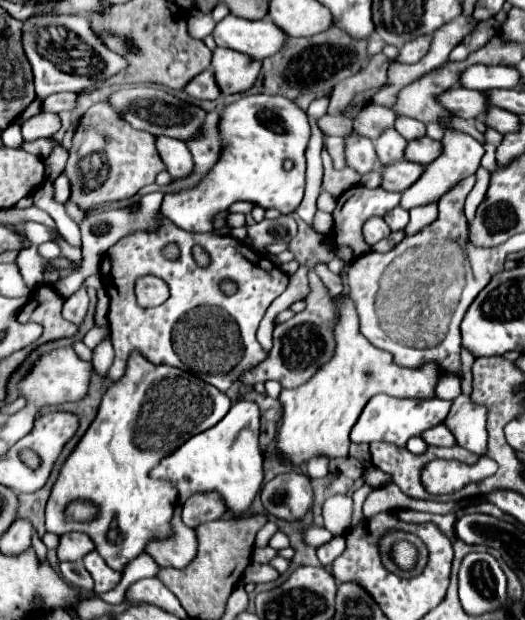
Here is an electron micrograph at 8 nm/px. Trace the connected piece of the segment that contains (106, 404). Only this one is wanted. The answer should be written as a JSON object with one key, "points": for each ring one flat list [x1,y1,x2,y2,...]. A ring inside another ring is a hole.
{"points":[[132,351,122,379,106,389,94,421,90,423,74,451,68,455,56,477,50,499,46,503,46,531,56,535,64,535,70,531,86,533,94,541,96,551,106,557,106,563,110,563,110,567,114,567,116,571,122,571,128,561,144,553,144,547,152,537,170,535,170,519,174,513,178,491,170,481,150,477,150,471,166,455,170,455,170,451,178,449,190,437,214,427,228,413,228,409,230,399,216,387,188,375,186,371,180,371,178,367,154,365,140,351],[70,499,92,499,100,507,100,517,94,523,64,521,62,511]]}

